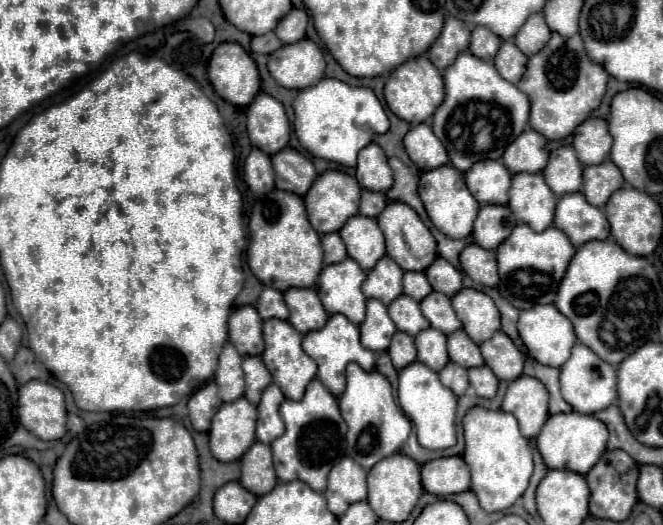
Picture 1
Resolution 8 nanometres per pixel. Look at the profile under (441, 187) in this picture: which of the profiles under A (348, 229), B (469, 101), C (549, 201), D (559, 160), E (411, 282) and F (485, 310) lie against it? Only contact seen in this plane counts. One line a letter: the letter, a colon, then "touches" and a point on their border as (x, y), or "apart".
A: apart
B: touches (456, 167)
C: apart
D: apart
E: apart
F: apart

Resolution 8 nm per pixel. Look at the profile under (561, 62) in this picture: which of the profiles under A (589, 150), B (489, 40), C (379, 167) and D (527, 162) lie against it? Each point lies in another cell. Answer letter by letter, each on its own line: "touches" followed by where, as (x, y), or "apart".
A: touches (578, 125)
B: apart
C: apart
D: touches (539, 133)

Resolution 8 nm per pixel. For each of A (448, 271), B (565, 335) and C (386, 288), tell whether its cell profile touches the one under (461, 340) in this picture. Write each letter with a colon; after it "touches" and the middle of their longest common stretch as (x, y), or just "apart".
A: apart
B: apart
C: apart

